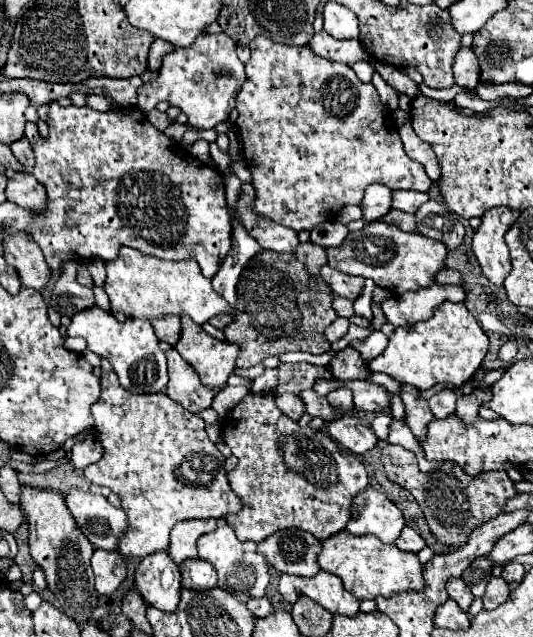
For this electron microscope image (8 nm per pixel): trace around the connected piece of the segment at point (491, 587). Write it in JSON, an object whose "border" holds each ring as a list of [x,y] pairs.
{"border":[[[490,577],[486,585],[486,595],[484,595],[484,609],[492,611],[498,605],[502,605],[510,595],[510,589],[502,577]]]}

